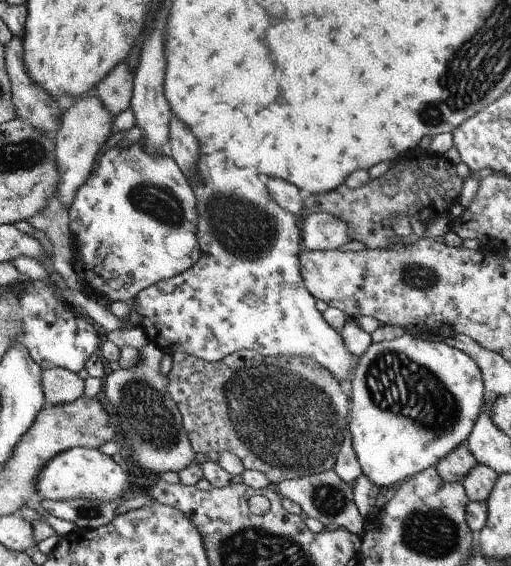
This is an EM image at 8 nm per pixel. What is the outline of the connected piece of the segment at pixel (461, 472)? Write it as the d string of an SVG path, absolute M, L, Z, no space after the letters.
M465 443L450 451L435 469L444 482L462 482L478 461Z

